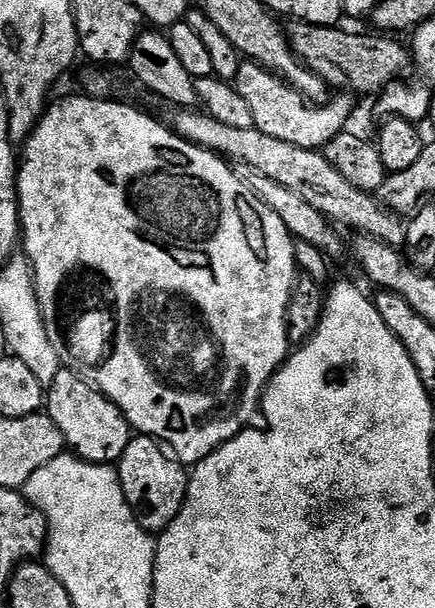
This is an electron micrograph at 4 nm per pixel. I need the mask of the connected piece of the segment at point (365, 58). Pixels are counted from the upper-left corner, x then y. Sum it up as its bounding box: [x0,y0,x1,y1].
[287,23,410,95]

